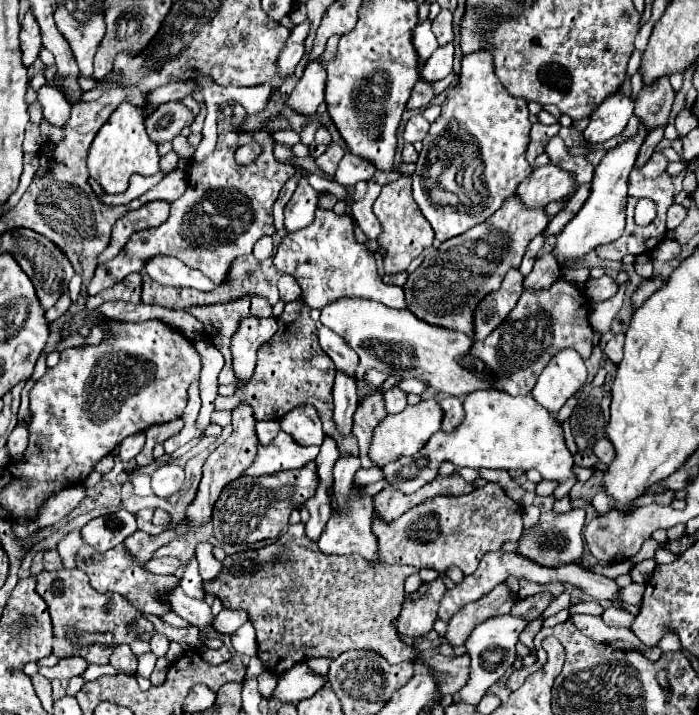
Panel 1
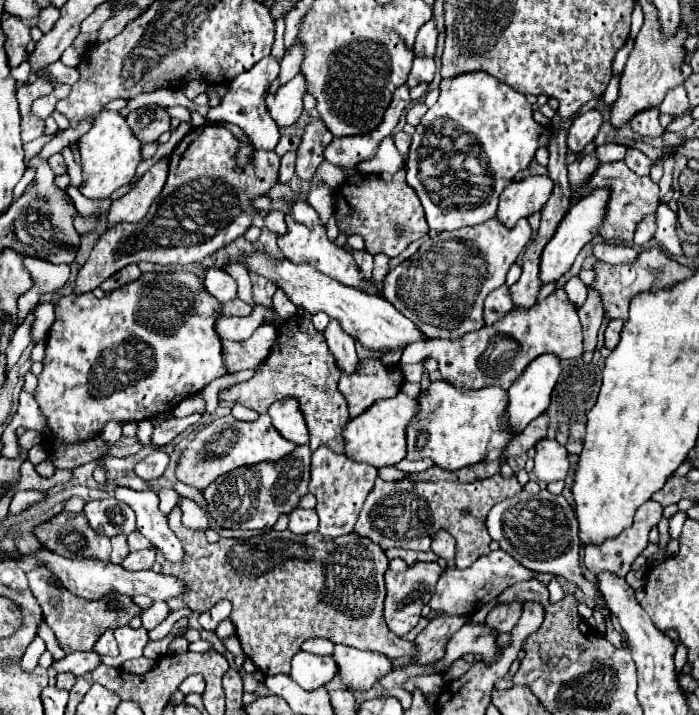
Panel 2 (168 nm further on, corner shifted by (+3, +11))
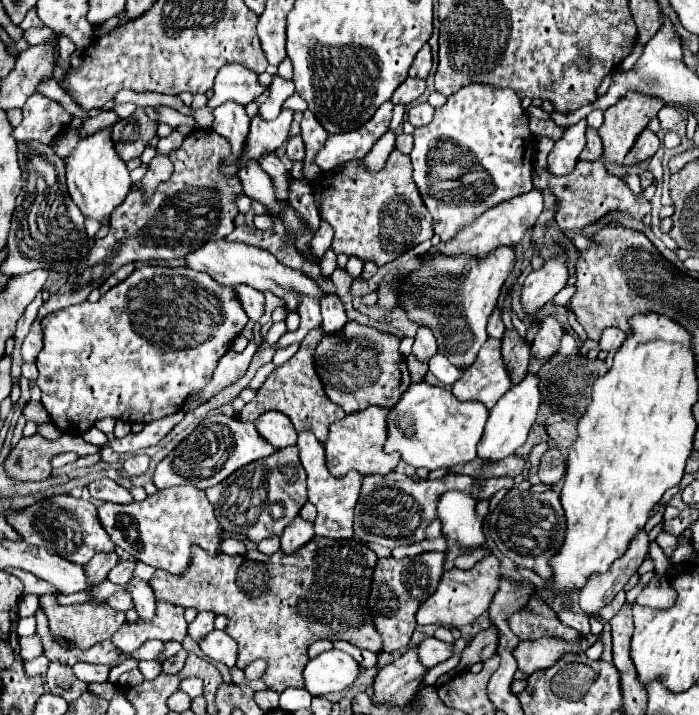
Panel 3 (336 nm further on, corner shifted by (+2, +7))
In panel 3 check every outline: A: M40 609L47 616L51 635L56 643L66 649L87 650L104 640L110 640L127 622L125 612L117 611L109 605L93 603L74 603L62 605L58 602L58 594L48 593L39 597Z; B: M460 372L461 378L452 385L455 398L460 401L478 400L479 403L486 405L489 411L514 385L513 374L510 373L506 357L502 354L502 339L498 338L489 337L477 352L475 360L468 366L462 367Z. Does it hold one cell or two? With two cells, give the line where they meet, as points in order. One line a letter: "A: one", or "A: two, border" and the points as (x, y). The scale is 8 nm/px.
A: one
B: one

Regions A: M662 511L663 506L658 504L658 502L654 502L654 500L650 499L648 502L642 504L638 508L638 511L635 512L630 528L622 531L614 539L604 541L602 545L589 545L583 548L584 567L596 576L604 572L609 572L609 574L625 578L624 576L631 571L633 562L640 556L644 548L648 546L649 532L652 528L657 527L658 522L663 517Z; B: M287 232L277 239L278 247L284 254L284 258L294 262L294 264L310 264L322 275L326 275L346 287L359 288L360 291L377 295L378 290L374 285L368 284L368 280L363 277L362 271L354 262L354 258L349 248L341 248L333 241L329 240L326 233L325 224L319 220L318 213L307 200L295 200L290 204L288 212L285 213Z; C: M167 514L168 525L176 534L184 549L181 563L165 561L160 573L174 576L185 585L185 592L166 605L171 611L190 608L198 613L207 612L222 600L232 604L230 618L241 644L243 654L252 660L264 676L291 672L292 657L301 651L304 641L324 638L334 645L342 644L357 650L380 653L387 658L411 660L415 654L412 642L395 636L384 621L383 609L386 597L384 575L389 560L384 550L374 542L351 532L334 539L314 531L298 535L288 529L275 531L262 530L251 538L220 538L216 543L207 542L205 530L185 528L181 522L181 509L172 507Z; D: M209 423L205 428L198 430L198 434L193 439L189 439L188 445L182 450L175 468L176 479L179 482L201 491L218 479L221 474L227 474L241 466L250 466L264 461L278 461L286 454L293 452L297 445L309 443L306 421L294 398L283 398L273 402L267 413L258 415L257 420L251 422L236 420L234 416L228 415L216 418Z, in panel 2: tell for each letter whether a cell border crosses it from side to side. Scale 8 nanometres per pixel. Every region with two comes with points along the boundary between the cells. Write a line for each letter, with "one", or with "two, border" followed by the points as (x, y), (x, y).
A: one
B: one
C: one
D: two, border (267, 412), (273, 427), (296, 445)

